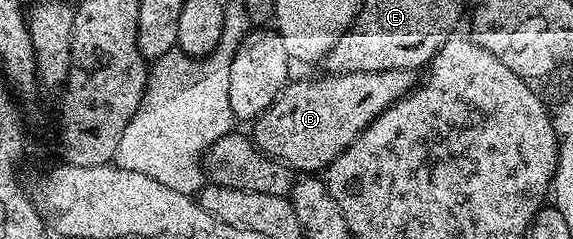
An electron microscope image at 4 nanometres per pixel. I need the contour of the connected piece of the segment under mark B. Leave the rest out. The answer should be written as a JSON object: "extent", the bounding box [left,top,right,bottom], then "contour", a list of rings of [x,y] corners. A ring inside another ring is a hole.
{"extent":[250,68,418,174],"contour":[[[395,68],[381,72],[337,72],[335,74],[320,74],[317,80],[293,79],[285,88],[284,93],[274,101],[267,110],[254,121],[254,129],[250,136],[257,147],[268,157],[279,160],[300,174],[320,174],[333,164],[349,146],[357,140],[394,102],[402,99],[407,92],[412,91],[418,83],[418,72],[414,68]]]}

